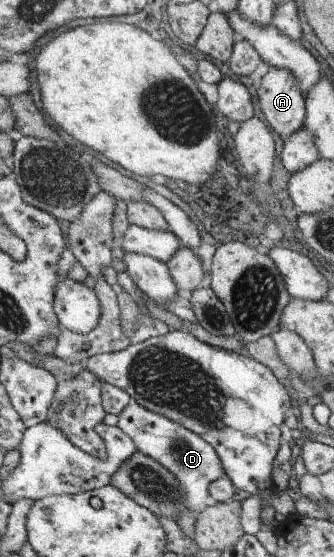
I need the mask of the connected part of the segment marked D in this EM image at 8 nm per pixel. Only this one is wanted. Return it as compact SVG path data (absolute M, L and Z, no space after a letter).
M132 400L119 414L117 427L133 440L136 450L157 460L181 482L184 494L180 500L184 500L187 510L184 513L177 512L174 521L189 537L192 537L197 514L210 503L208 490L210 483L225 474L223 464L214 448L181 424L150 412Z

